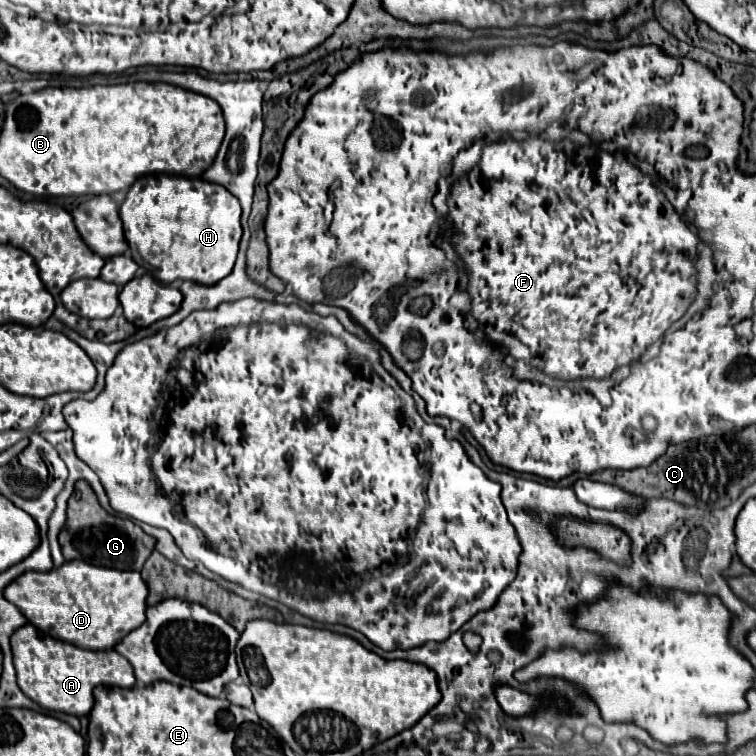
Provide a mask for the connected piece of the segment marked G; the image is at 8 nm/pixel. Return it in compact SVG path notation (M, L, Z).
M85 480L75 482L75 492L69 498L69 506L67 506L67 522L61 528L59 542L65 560L85 560L95 566L137 570L137 572L141 570L141 566L155 548L155 538L145 534L129 518L119 518L105 512Z

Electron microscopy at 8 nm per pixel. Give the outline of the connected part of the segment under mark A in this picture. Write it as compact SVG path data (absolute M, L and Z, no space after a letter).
M33 624L17 628L11 636L13 664L17 670L17 684L25 696L47 710L67 712L73 716L87 716L93 706L93 688L99 684L131 688L135 684L133 666L115 650L91 652L69 642L55 640L41 634Z

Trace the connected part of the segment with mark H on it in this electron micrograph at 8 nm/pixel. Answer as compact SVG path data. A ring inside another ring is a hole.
M149 174L129 188L119 214L133 260L163 284L173 280L215 284L233 270L241 240L241 206L219 184L201 178Z

